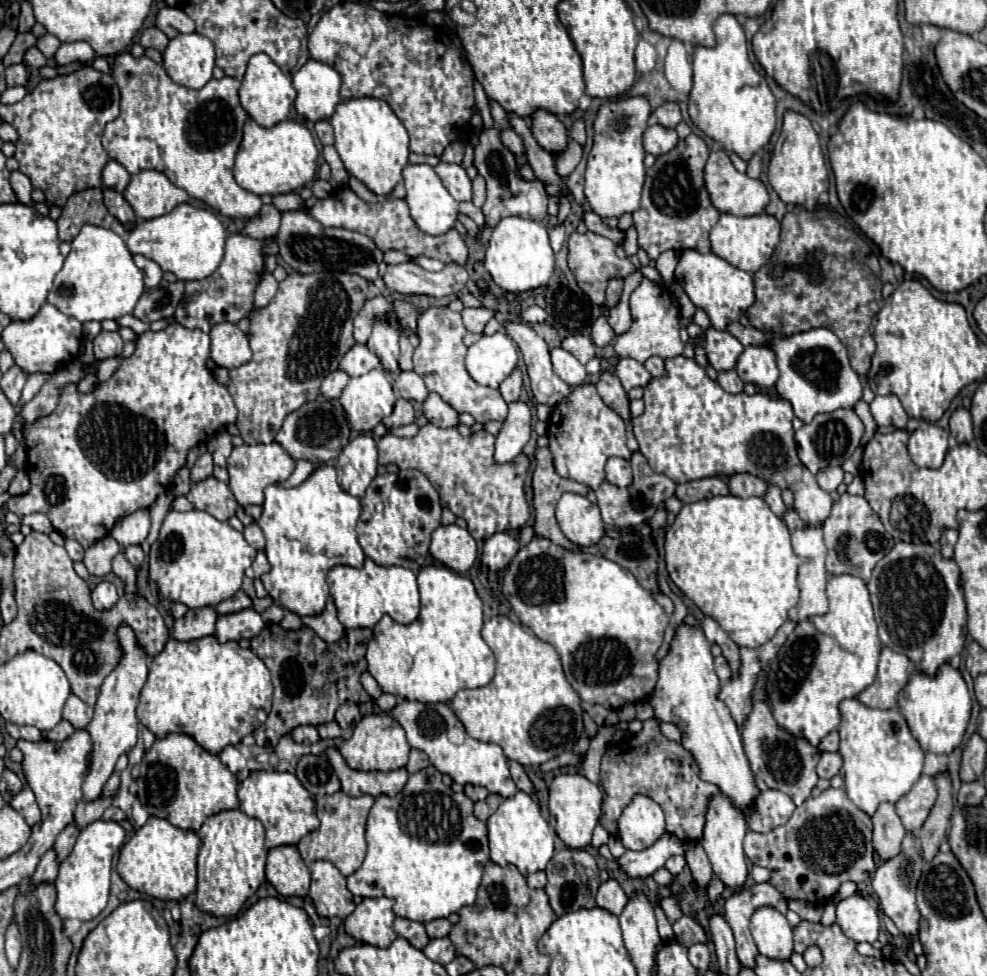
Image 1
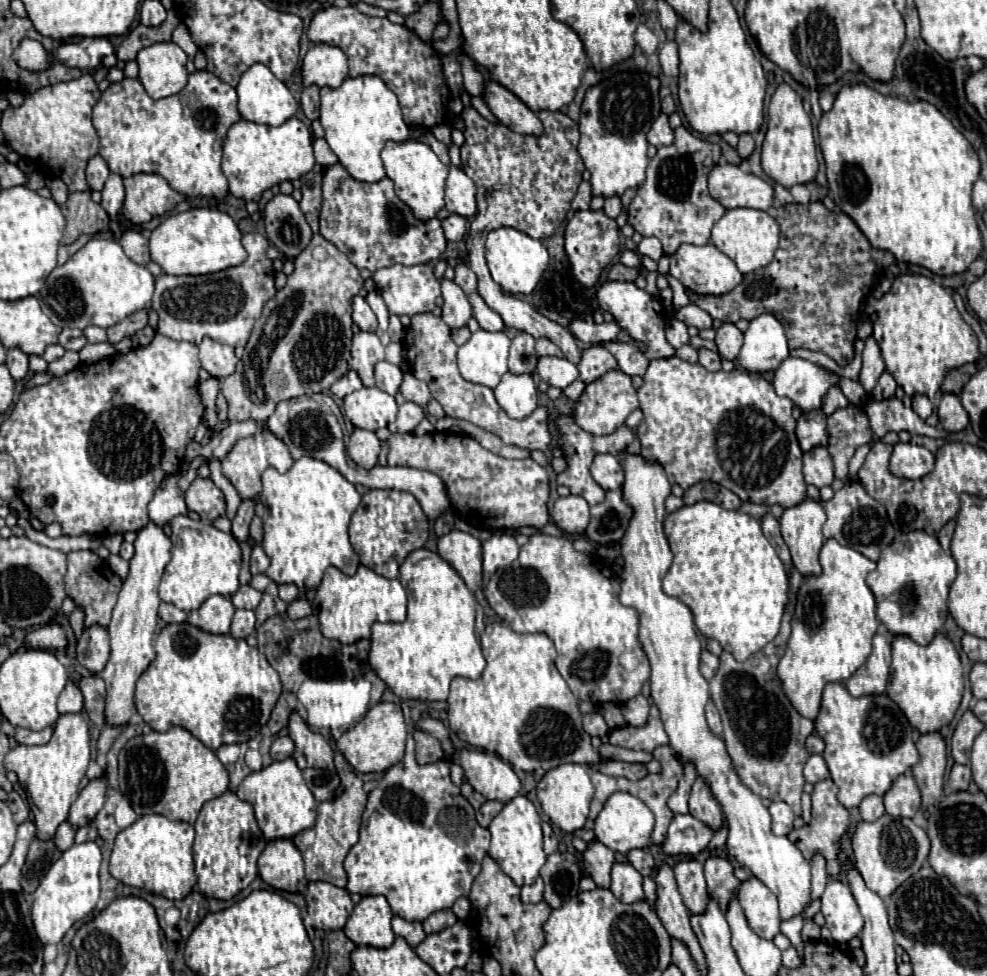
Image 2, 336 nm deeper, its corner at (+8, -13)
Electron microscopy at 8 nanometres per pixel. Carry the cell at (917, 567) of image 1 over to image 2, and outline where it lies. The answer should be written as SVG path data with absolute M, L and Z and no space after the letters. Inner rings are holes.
M919 530L899 534L887 548L883 548L877 568L867 576L867 584L877 600L877 620L893 636L909 636L917 644L929 644L933 636L943 630L947 596L955 578L957 564L951 554L943 552L935 536Z

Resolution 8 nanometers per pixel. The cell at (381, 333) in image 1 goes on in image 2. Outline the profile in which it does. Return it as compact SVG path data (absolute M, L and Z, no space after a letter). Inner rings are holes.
M361 296L353 298L353 322L365 332L375 332L377 330L377 316L373 314L369 304Z

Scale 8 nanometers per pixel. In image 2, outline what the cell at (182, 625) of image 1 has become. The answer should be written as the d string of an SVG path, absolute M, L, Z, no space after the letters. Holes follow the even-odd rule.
M209 596L199 610L193 610L187 618L189 624L197 628L205 628L205 632L213 634L229 634L229 624L235 614L231 598L227 596Z

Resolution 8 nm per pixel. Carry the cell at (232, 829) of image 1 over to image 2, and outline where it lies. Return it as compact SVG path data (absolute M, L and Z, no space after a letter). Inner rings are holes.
M233 792L209 800L195 822L195 874L199 892L207 898L231 900L235 894L245 890L257 876L257 858L265 848L263 834L255 822L253 806L239 800Z

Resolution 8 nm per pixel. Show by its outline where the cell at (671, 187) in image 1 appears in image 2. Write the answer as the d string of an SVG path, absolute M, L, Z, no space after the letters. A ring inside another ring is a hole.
M679 126L675 130L675 142L657 150L655 158L647 166L647 178L637 188L637 194L629 206L627 224L641 236L655 236L661 240L665 254L673 254L681 244L705 246L711 236L713 224L725 214L725 208L709 196L707 176L719 162L721 148L693 136Z

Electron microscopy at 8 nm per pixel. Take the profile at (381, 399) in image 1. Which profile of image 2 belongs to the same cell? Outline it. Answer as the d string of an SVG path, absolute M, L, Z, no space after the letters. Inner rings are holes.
M361 388L345 396L343 412L355 428L387 428L397 416L397 402L379 388Z

